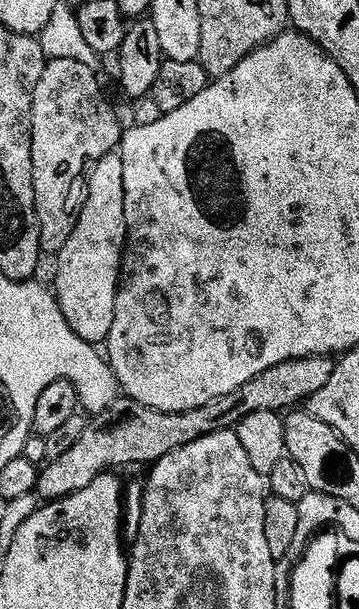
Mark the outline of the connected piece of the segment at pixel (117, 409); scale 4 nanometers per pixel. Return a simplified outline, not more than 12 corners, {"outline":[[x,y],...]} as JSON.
{"outline":[[303,357],[194,411],[121,399],[40,469],[45,502],[123,465],[303,406],[334,375]]}

